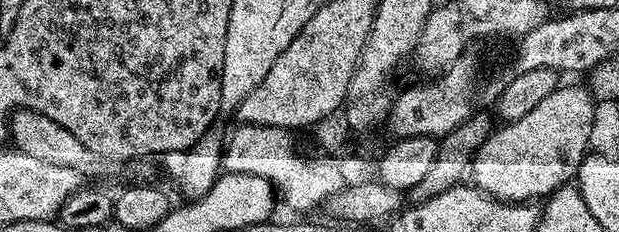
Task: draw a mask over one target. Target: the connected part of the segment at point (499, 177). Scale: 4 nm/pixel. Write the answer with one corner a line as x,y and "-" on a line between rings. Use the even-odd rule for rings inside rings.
558,85
557,90
551,92
551,96
547,96
547,100
541,101
533,111
527,112
523,120
504,123
500,127
502,130
494,129
471,159
472,185
501,202
533,202
544,200
560,186
572,183
590,149
589,137
593,134
595,99
584,85
581,86

